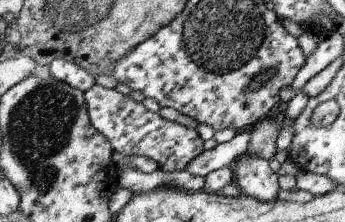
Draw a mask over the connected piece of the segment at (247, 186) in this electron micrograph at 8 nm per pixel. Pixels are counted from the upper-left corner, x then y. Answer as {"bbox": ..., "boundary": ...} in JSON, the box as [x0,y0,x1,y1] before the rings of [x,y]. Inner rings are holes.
{"bbox":[233,151,279,201],"boundary":[[[246,151],[233,166],[234,184],[242,193],[260,201],[278,199],[279,177],[272,171],[269,162],[266,158]]]}

